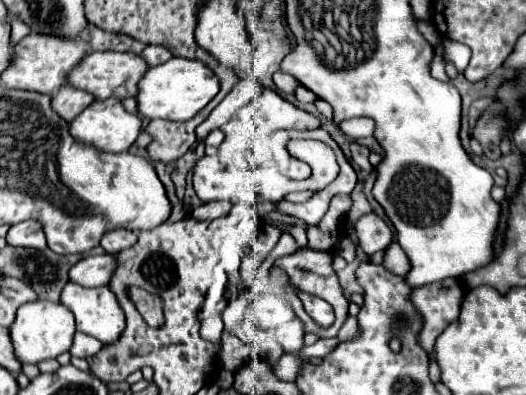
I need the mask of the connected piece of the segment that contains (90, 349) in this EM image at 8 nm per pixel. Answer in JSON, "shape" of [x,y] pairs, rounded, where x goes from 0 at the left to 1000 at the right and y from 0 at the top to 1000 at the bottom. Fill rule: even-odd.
{"shape":[[[146,841],[131,891],[135,891],[135,901],[146,901],[146,906],[169,906],[169,901],[184,896],[192,881],[196,876],[192,876],[192,866],[184,866],[184,856],[169,856],[165,846]]]}

